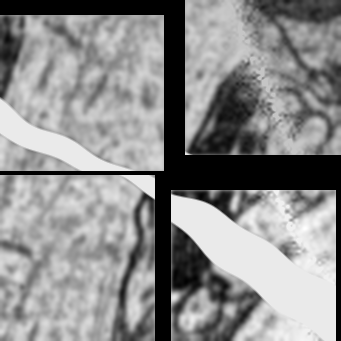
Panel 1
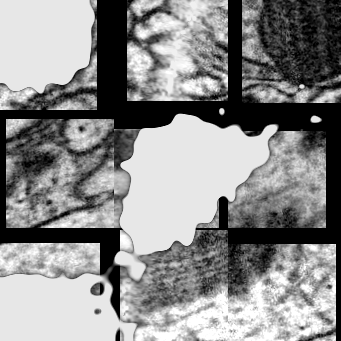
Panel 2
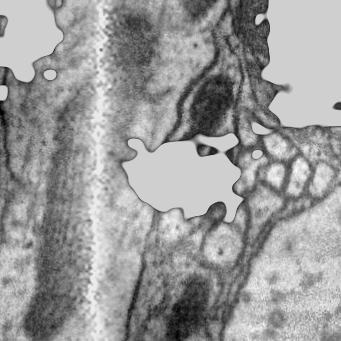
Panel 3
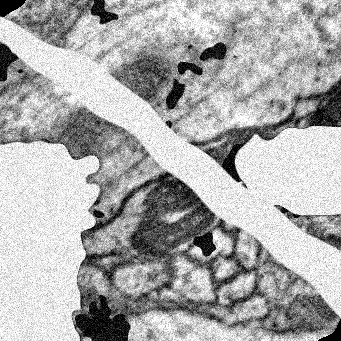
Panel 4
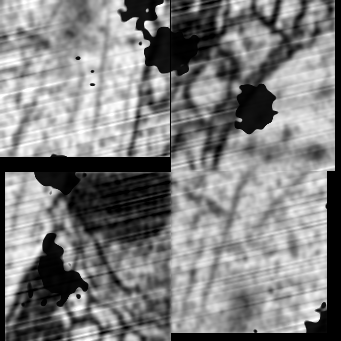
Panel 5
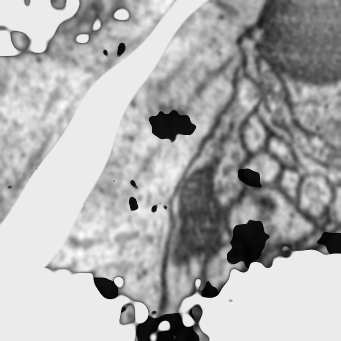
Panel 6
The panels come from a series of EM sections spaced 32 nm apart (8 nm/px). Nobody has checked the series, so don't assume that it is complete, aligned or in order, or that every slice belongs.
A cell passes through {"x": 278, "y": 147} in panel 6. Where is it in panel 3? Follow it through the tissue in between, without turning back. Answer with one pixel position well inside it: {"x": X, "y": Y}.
{"x": 278, "y": 147}

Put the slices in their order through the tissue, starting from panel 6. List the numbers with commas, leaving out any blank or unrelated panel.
6, 1, 5, 4, 2, 3

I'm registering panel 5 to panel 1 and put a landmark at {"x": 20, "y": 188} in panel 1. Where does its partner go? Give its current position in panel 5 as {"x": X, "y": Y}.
{"x": 196, "y": 322}

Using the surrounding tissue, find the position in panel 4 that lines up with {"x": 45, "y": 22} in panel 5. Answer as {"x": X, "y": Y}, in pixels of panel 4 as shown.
{"x": 43, "y": 128}

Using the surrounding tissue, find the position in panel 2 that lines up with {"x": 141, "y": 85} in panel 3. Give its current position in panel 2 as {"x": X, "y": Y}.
{"x": 233, "y": 213}

